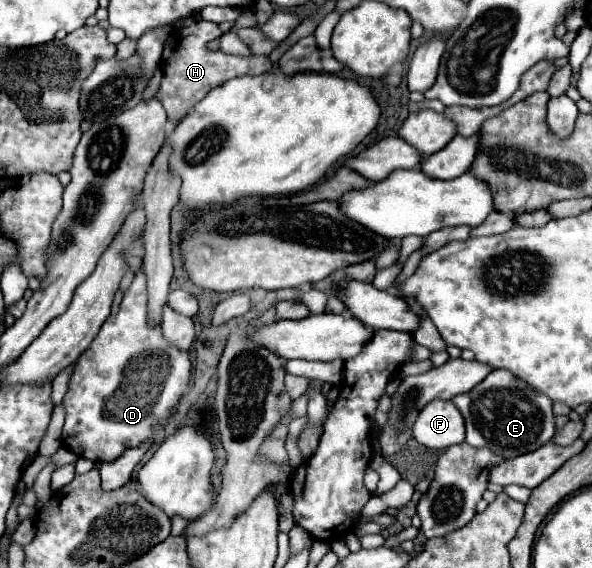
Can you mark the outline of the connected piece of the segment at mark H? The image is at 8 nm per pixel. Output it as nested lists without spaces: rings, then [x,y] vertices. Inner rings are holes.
[[[200,20],[189,27],[173,29],[173,33],[167,37],[163,59],[161,59],[163,81],[155,97],[163,103],[171,123],[177,123],[181,117],[185,117],[187,109],[191,109],[211,89],[223,85],[225,81],[233,77],[241,77],[241,75],[259,75],[273,67],[267,55],[239,57],[239,55],[225,55],[221,51],[209,51],[207,43],[219,38],[222,33],[216,23]]]

